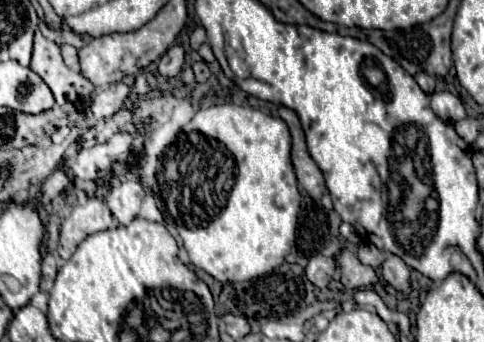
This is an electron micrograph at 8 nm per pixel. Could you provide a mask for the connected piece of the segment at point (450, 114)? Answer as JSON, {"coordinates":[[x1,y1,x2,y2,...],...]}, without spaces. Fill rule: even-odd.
{"coordinates":[[434,91,430,95,430,99,432,99,434,113,446,123,454,123,458,119,466,119,468,117,462,101,456,95,452,95,450,91]]}

